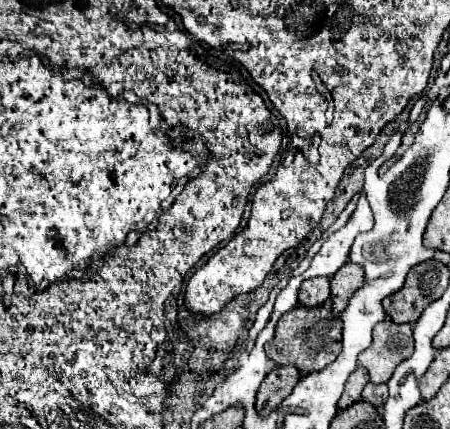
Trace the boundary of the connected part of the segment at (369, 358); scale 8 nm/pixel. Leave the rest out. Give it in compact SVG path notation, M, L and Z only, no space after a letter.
M390 318L382 320L374 328L374 340L358 356L358 364L370 374L370 382L388 382L394 368L414 352L412 326L394 324Z

